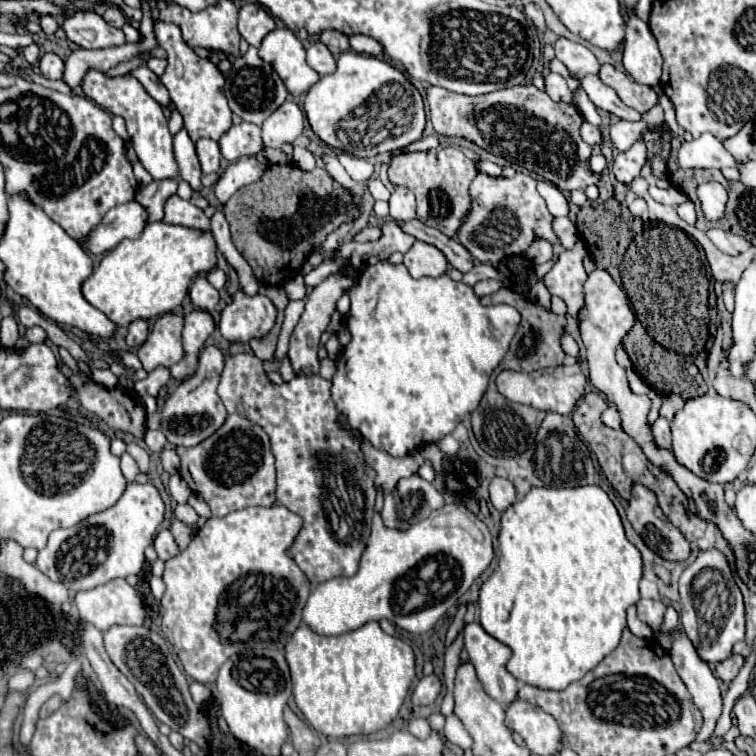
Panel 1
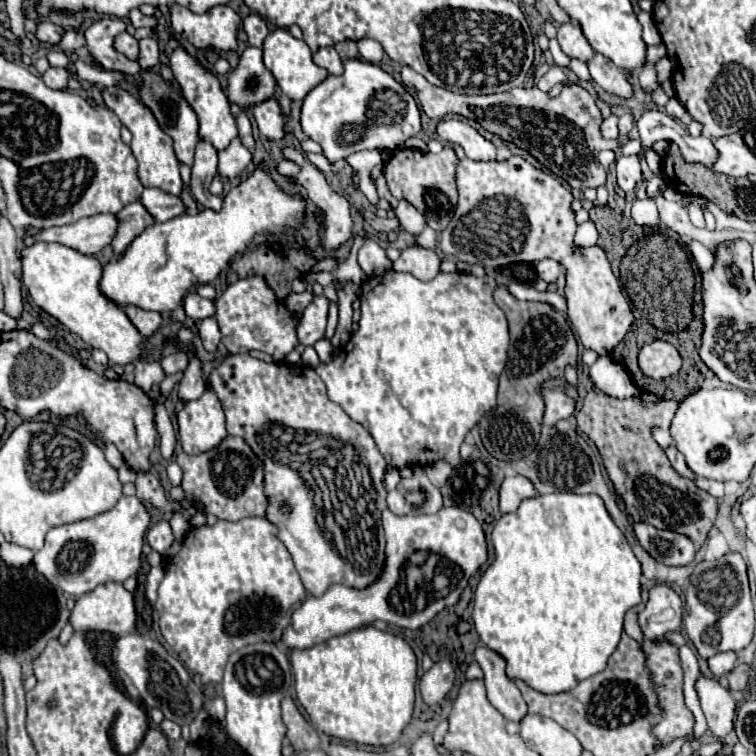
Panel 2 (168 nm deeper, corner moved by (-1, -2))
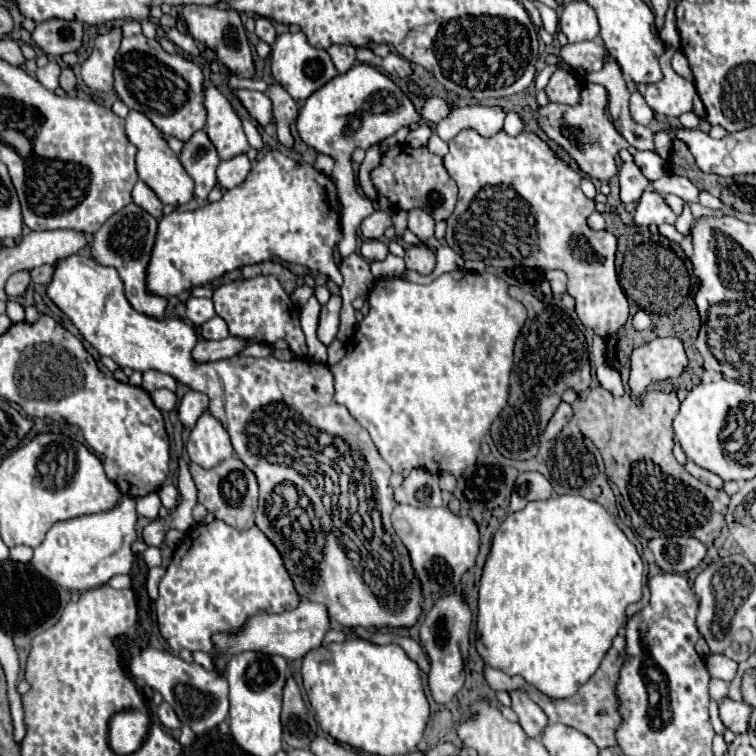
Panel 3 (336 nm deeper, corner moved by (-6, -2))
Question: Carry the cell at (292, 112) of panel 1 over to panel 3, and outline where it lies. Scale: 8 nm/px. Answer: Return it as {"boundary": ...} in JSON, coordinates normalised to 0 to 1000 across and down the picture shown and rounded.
{"boundary":[[[308,119],[316,135],[327,143],[327,148],[345,164],[353,167],[361,159],[358,148],[358,132],[348,122],[335,122],[335,119]]]}

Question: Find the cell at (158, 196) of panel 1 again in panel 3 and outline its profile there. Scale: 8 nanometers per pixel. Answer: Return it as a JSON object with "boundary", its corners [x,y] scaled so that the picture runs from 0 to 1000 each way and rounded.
{"boundary":[[[168,270],[163,278],[144,286],[139,296],[123,310],[120,336],[131,349],[147,352],[157,360],[165,376],[165,392],[179,410],[205,421],[216,421],[221,407],[221,394],[202,389],[194,381],[194,349],[200,344],[200,331],[205,325],[205,312],[208,312],[208,288],[202,288],[181,270]]]}

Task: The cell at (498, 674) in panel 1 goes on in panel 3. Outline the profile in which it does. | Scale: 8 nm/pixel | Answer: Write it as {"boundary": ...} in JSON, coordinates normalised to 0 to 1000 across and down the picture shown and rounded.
{"boundary":[[[689,913],[676,915],[676,926],[679,926],[676,937],[684,942],[687,958],[692,960],[692,966],[697,968],[697,974],[702,974],[708,979],[716,979],[718,963],[724,960],[721,942],[694,915],[689,915]]]}

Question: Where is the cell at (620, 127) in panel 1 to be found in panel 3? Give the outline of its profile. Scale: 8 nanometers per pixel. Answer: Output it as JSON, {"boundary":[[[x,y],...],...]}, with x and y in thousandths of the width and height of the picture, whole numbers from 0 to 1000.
{"boundary":[[[843,119],[835,124],[835,153],[845,164],[858,164],[864,159],[864,146],[856,140],[853,130]]]}

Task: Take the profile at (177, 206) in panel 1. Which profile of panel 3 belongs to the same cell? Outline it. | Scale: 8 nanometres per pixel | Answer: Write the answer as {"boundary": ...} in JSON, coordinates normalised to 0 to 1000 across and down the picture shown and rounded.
{"boundary":[[[187,238],[179,243],[179,249],[176,249],[176,254],[173,254],[173,262],[176,262],[176,267],[181,270],[181,272],[187,272],[189,278],[194,278],[200,286],[205,286],[205,288],[213,288],[216,286],[216,270],[213,270],[213,265],[205,259],[205,254],[194,246],[194,243],[189,243]]]}

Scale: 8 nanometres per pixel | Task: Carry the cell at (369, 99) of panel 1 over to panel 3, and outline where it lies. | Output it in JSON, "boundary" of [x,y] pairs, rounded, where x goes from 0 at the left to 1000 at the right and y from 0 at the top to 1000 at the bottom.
{"boundary":[[[470,85],[462,95],[443,101],[427,116],[414,122],[396,146],[390,161],[396,183],[403,190],[422,198],[425,204],[435,204],[443,209],[438,235],[448,251],[448,267],[451,267],[451,299],[454,299],[454,317],[448,320],[451,341],[459,341],[470,333],[470,307],[475,296],[493,283],[491,265],[475,259],[475,254],[470,251],[464,201],[470,196],[485,198],[488,193],[501,190],[509,183],[520,180],[530,167],[541,167],[546,161],[554,161],[554,151],[549,148],[538,124],[528,114],[522,114],[509,98],[485,85]]]}

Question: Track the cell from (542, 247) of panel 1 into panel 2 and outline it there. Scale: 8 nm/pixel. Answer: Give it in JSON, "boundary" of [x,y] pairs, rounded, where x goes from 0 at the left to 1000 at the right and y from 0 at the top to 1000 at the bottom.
{"boundary":[[[714,344],[712,349],[709,349],[709,357],[712,357],[712,365],[717,368],[717,370],[722,370],[725,376],[730,376],[730,373],[735,373],[735,368],[741,365],[741,349],[735,347],[735,344]]]}

